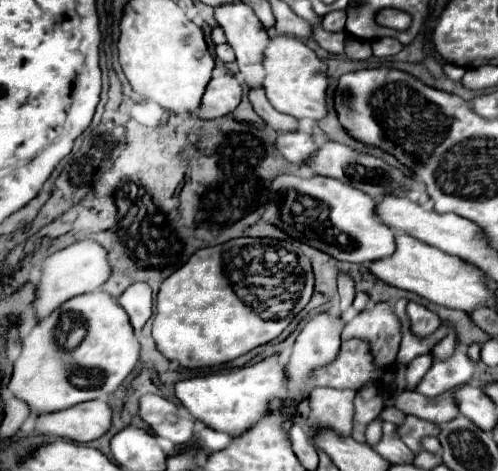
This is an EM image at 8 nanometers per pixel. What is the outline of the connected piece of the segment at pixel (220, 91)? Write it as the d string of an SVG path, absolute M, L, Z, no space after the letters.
M233 75L213 77L201 99L201 105L193 111L193 117L199 119L223 117L235 111L239 101L241 101L241 85Z

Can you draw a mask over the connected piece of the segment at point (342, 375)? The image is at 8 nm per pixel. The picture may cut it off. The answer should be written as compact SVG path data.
M349 339L341 343L341 351L337 361L325 369L325 373L317 373L313 381L317 387L337 387L337 389L359 389L371 379L381 379L383 371L375 369L373 357L369 357L369 345L357 339Z

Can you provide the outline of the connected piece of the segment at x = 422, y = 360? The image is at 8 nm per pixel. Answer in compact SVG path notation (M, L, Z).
M421 355L421 357L413 359L413 363L411 363L411 373L413 373L413 377L409 377L409 383L407 383L409 389L415 389L417 381L431 369L431 363L433 363L433 361L431 361L429 355Z

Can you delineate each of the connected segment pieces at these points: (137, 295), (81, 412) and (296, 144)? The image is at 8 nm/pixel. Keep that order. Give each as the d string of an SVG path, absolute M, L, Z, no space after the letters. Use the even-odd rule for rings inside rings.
M143 281L131 283L129 289L125 289L125 293L119 297L119 303L127 311L133 329L141 331L141 327L151 317L151 289L149 289L149 285Z
M85 401L57 413L35 415L35 433L65 437L77 443L99 439L111 427L111 407L105 401Z
M291 131L291 133L279 133L275 147L281 151L281 155L291 161L297 167L305 167L305 157L317 149L315 141L305 131Z

